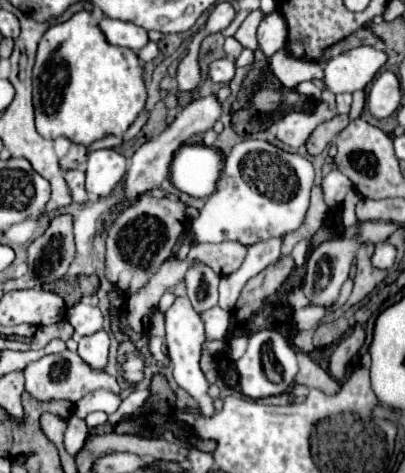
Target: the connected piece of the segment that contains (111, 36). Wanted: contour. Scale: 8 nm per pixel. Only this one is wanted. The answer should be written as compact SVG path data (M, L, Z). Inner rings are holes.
M104 16L100 20L100 28L102 32L106 34L106 40L110 44L116 44L116 46L126 46L126 48L132 48L132 50L142 50L150 38L148 38L148 32L132 22L124 22L124 20L114 20L114 18L108 18Z

